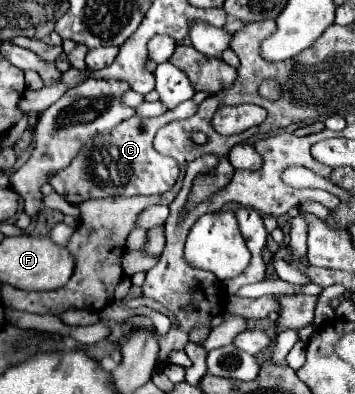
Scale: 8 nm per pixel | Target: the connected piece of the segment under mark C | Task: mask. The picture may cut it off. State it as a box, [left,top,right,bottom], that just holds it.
[48,100,198,204]

